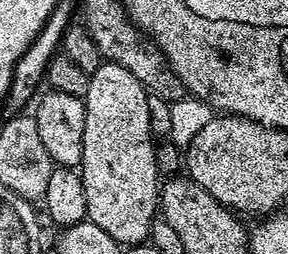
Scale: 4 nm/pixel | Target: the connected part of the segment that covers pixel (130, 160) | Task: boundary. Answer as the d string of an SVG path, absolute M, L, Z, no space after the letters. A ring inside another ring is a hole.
M101 61L100 67L88 79L88 93L84 98L88 131L84 133L84 161L80 175L86 192L88 218L114 238L120 234L120 230L124 230L125 223L132 222L132 218L144 218L148 202L158 202L158 173L148 95L149 91L144 89L134 72L122 68L122 64Z

